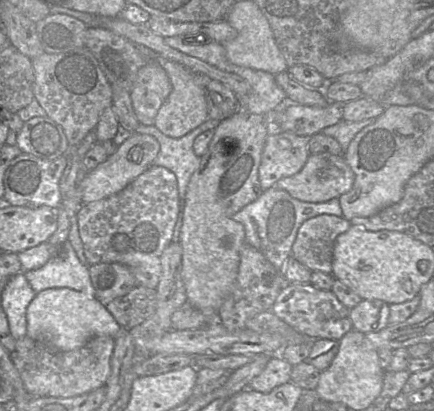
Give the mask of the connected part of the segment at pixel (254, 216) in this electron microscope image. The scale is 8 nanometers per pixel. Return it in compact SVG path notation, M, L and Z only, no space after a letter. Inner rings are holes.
M271 187L264 190L255 201L232 215L232 219L244 226L245 242L259 250L276 270L283 274L298 229L304 221L322 214L343 216L339 199L333 198L321 203L304 202L293 198L285 190Z

